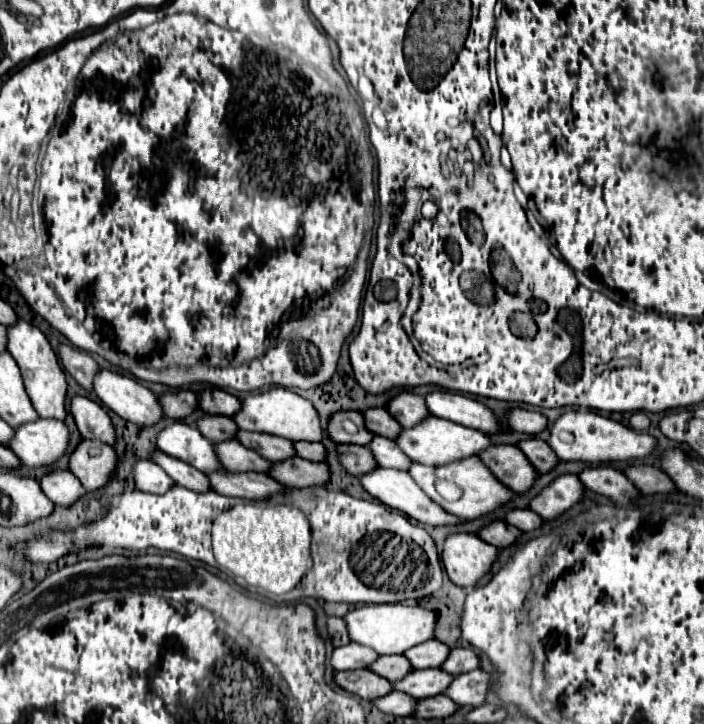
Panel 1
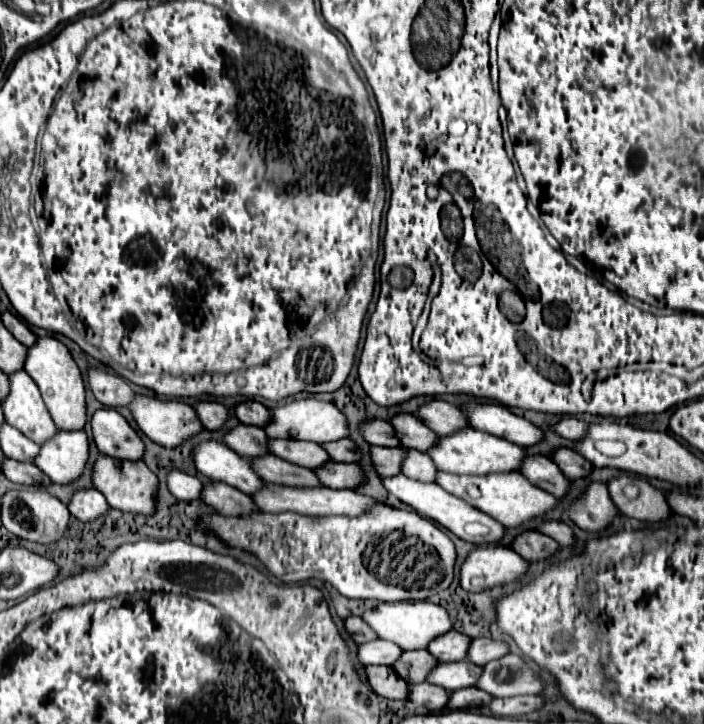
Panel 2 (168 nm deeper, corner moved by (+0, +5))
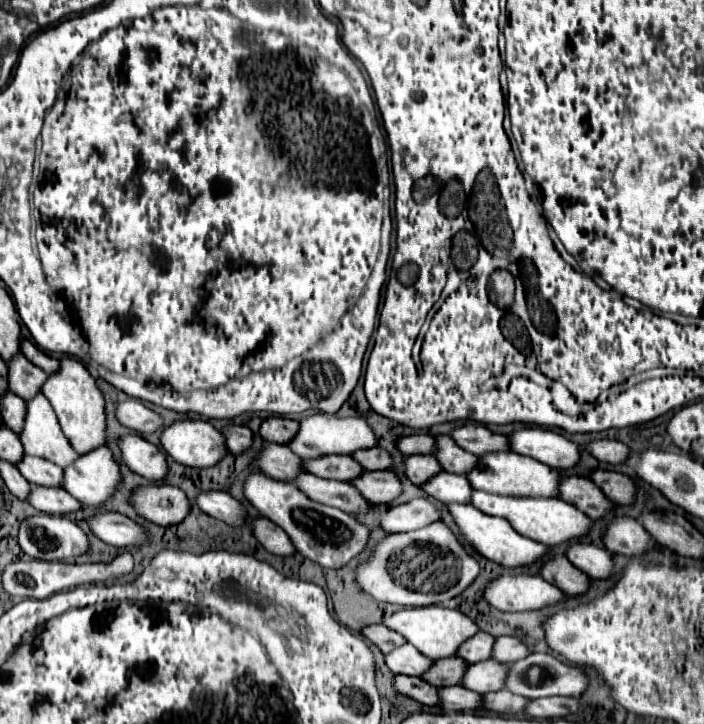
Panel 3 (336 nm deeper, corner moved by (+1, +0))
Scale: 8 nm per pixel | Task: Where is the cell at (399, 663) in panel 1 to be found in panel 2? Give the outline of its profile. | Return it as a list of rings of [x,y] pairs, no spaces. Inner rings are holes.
[[[414,650],[414,652],[404,652],[392,668],[410,684],[420,684],[426,680],[428,672],[432,672],[432,668],[436,666],[438,660],[434,660],[434,656],[430,656],[428,650]]]

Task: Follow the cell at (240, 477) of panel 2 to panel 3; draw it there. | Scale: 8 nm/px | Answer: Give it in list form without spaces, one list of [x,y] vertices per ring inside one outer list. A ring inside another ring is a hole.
[[[251,473],[243,483],[243,495],[263,517],[269,517],[285,533],[289,533],[289,539],[303,557],[319,563],[321,567],[341,569],[367,545],[367,529],[361,529],[361,525],[351,521],[351,517],[341,509],[325,507],[317,501],[311,501],[309,497],[303,497],[303,493],[293,483],[277,481],[265,477],[263,473]]]

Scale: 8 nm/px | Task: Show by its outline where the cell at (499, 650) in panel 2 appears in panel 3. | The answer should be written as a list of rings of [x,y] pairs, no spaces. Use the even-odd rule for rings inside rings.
[[[497,637],[491,659],[499,661],[499,663],[513,663],[527,655],[529,655],[529,649],[517,637]]]

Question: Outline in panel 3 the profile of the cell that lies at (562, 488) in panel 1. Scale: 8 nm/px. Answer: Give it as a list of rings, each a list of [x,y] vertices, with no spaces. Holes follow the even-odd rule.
[[[613,517],[603,531],[603,543],[611,553],[639,555],[653,545],[653,539],[635,519]]]

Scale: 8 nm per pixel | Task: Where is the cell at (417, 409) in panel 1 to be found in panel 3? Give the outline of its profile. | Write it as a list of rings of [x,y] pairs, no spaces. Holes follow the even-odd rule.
[[[467,423],[463,427],[457,427],[457,429],[451,431],[451,437],[461,449],[465,449],[465,451],[469,451],[473,455],[493,453],[493,449],[509,451],[509,445],[505,445],[505,435],[491,433],[481,423]]]

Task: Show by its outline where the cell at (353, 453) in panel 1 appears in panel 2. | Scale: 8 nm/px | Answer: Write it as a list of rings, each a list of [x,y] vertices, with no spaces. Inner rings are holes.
[[[372,446],[372,460],[380,476],[398,476],[402,470],[402,456],[406,456],[406,448],[384,448]]]

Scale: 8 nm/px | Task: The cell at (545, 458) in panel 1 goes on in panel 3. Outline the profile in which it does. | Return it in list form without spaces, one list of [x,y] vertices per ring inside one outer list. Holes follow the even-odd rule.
[[[593,469],[589,473],[589,479],[613,503],[633,503],[635,495],[637,495],[637,485],[627,475],[621,475],[621,473],[615,473],[615,471]]]

